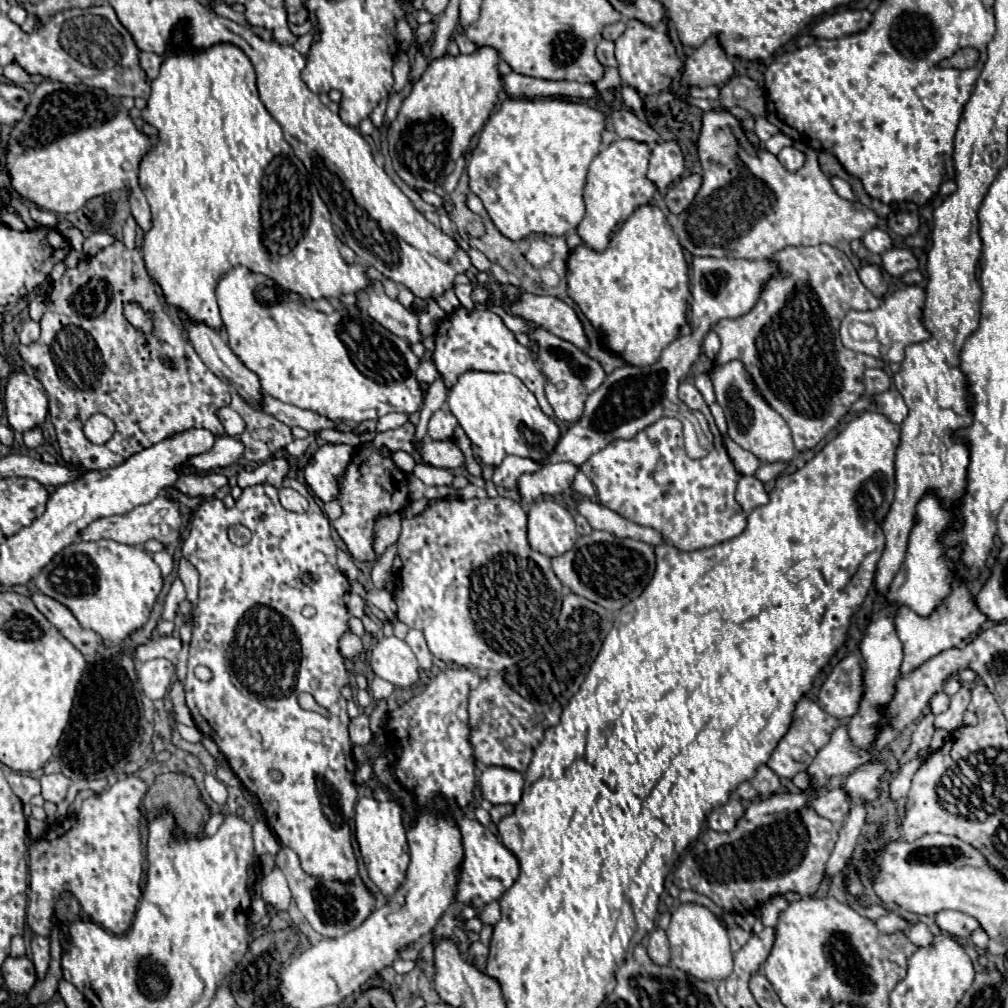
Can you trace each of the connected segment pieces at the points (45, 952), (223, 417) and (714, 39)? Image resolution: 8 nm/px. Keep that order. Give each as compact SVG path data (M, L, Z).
M34 935L30 941L30 949L32 949L32 961L36 967L38 979L42 979L50 963L50 939L44 935Z
M230 407L220 409L218 417L220 417L220 421L222 421L222 425L224 425L224 429L226 429L226 433L228 433L230 437L238 437L238 435L244 433L244 429L246 429L244 419L242 419L236 411L232 411Z
M712 35L710 39L704 41L694 53L686 59L684 63L684 73L682 73L682 85L698 85L698 87L708 87L708 85L718 85L726 83L734 73L734 65L720 45L718 35Z

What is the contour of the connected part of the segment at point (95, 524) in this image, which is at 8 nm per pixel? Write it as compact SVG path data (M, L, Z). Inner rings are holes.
M158 495L154 501L146 503L146 505L138 505L136 509L132 509L126 515L112 515L112 517L102 517L92 521L86 529L80 531L80 539L82 541L100 541L100 539L112 539L118 543L126 543L126 545L142 545L148 539L158 539L164 545L172 547L174 541L178 541L180 533L180 509L178 503ZM174 529L176 529L176 537L174 537Z

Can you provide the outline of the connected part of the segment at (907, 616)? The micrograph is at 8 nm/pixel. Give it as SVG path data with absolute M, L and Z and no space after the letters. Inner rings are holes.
M958 567L956 573L956 581L954 581L954 589L952 593L944 599L944 603L936 609L936 613L932 613L930 617L920 617L916 613L912 613L908 607L902 607L896 615L896 631L900 641L904 643L904 663L902 663L902 673L910 673L916 665L922 665L924 661L928 661L930 657L942 653L944 649L950 647L958 647L964 639L970 637L970 633L978 631L980 625L986 621L986 615L980 613L972 599L970 599L970 591L966 587L966 583L962 581L964 569Z

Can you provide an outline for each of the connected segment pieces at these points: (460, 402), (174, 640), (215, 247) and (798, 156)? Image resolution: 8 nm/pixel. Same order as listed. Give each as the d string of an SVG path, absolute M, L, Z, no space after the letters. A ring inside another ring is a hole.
M462 373L448 389L448 407L470 437L476 457L492 467L500 465L506 455L544 457L560 437L558 425L542 413L534 393L512 373Z
M158 637L158 639L150 639L146 645L140 645L136 647L134 651L134 657L136 661L144 663L148 659L154 659L154 657L164 657L164 659L172 659L180 653L182 649L182 639L180 637Z
M176 29L172 41L176 45L172 47L172 53L164 59L164 63L160 67L160 75L152 81L152 93L150 93L150 99L148 99L148 107L142 111L142 119L158 129L160 139L158 139L156 147L142 159L140 175L138 175L140 177L140 189L144 191L144 195L146 195L148 203L150 203L150 211L152 211L152 227L144 233L142 247L140 247L142 249L142 259L144 259L144 265L146 265L148 273L156 281L156 285L162 287L164 303L168 307L178 309L186 317L186 321L190 321L190 323L204 323L204 325L208 325L210 329L216 329L216 331L224 329L224 323L222 323L220 311L218 311L218 303L216 303L216 287L218 287L218 281L230 269L234 269L238 265L252 271L252 273L262 273L262 275L266 275L266 277L270 277L274 281L274 285L266 285L266 287L256 291L256 299L266 303L266 305L274 305L276 301L282 299L284 293L296 293L296 295L300 295L300 299L304 303L310 303L310 301L316 301L316 299L322 299L322 297L330 299L330 297L340 297L344 293L356 293L356 291L364 289L366 283L368 283L366 273L364 273L366 267L348 265L340 257L340 253L338 253L338 237L334 235L334 229L332 229L330 211L324 205L324 201L320 199L316 187L312 185L312 181L308 177L308 171L304 169L302 161L292 153L292 147L284 141L280 125L270 117L270 113L262 105L262 101L258 97L258 89L256 89L254 67L252 67L250 59L244 55L244 51L234 47L234 45L228 45L228 43L214 45L208 51L200 51L200 53L184 51L182 45L184 45L186 37L184 37L182 29Z
M784 147L784 149L780 151L778 159L780 159L780 163L782 163L788 171L798 171L798 169L804 165L806 155L804 155L802 151L794 149L794 147Z

